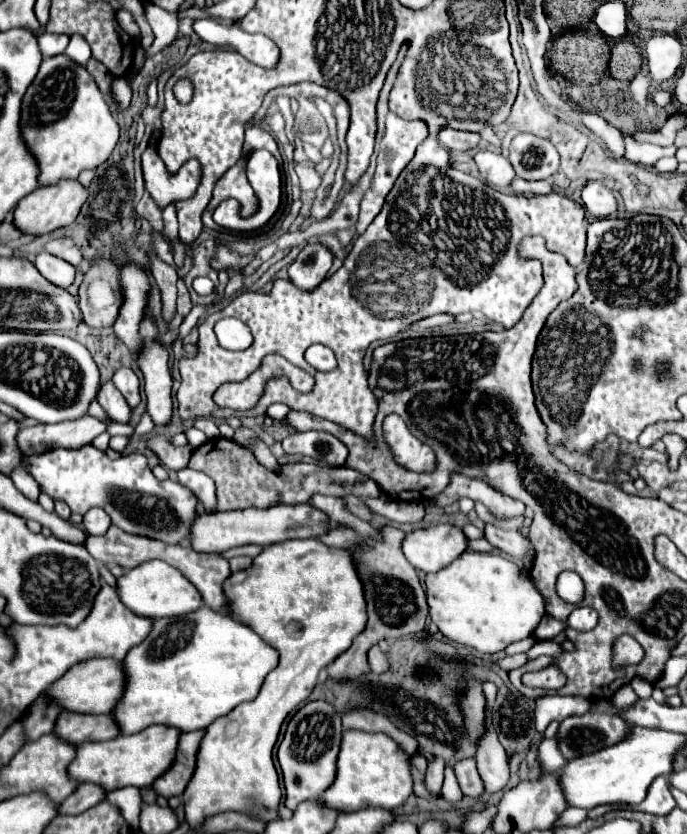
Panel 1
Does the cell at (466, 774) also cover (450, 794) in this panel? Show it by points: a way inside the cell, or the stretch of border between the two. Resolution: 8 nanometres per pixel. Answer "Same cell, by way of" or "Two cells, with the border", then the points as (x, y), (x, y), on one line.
Two cells, with the border (453, 768), (459, 787), (461, 788), (461, 791), (463, 792), (464, 796)

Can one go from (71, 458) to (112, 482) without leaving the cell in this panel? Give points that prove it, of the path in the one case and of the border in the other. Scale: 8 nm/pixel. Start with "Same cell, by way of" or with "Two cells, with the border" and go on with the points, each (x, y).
Same cell, by way of (72, 470)

